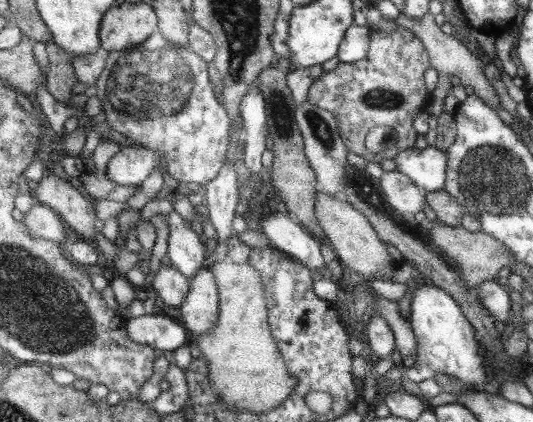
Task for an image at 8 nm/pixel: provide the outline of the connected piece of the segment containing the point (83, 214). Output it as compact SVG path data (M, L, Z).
M50 170L39 182L33 195L40 203L58 211L63 221L73 228L80 239L93 243L95 235L95 211L93 205L75 189L75 184L62 179Z

